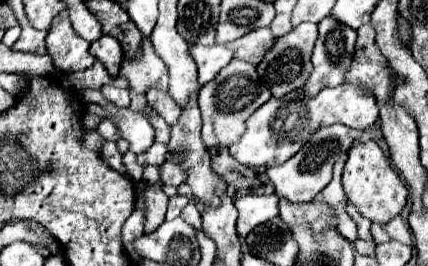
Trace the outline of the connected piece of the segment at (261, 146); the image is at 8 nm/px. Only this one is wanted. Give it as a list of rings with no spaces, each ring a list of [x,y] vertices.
[[[346,83],[338,87],[326,87],[318,93],[318,97],[312,99],[298,95],[298,91],[292,91],[282,99],[272,97],[246,119],[246,131],[236,145],[230,145],[230,155],[246,167],[260,167],[260,165],[270,167],[294,157],[304,147],[308,137],[312,137],[312,133],[316,133],[322,127],[342,123],[354,129],[366,129],[376,119],[378,119],[378,107],[374,103],[372,93],[368,93],[364,85]]]

